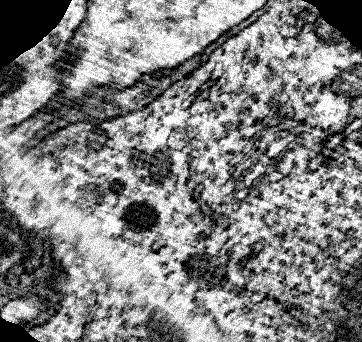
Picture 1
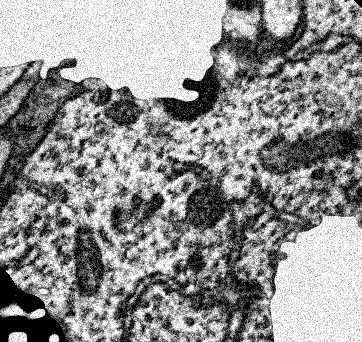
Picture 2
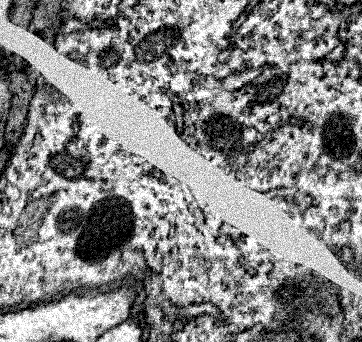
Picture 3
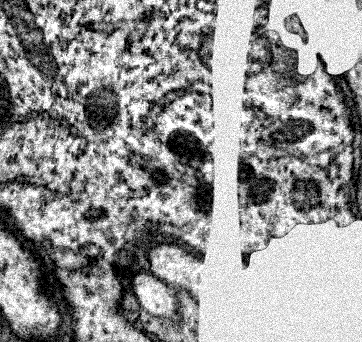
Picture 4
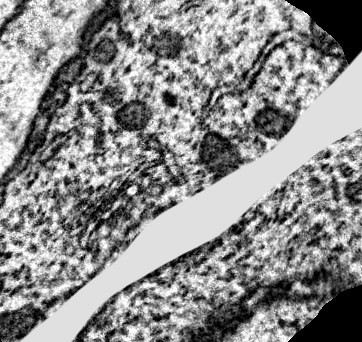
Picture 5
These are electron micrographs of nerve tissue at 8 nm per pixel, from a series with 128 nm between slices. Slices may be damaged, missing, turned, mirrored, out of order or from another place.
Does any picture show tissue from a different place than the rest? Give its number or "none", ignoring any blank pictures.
none

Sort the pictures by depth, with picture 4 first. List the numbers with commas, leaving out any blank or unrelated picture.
4, 3, 2, 1, 5

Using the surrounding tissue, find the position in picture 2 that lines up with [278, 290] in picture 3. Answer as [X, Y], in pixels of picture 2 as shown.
[346, 174]

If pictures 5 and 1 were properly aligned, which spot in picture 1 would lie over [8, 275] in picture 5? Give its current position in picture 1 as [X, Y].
[316, 51]

